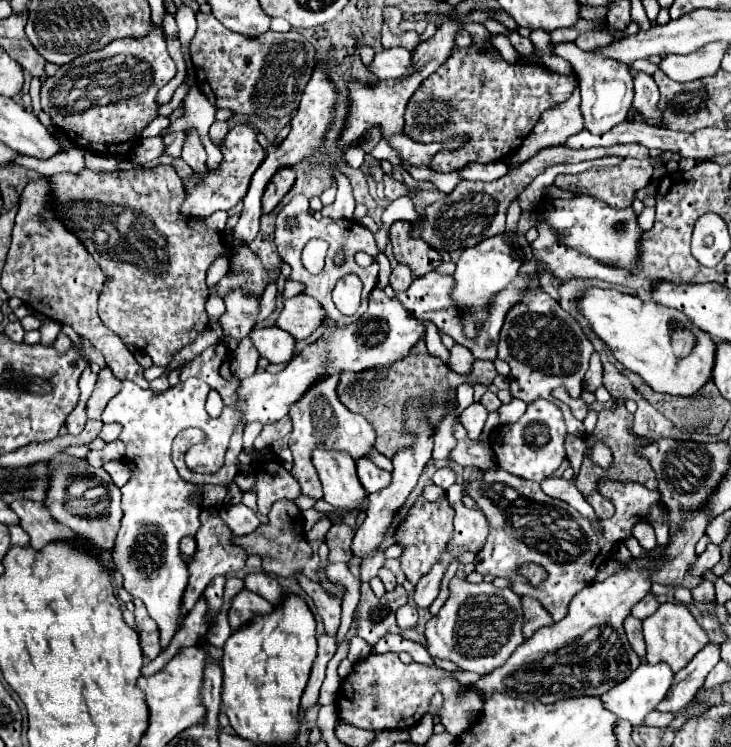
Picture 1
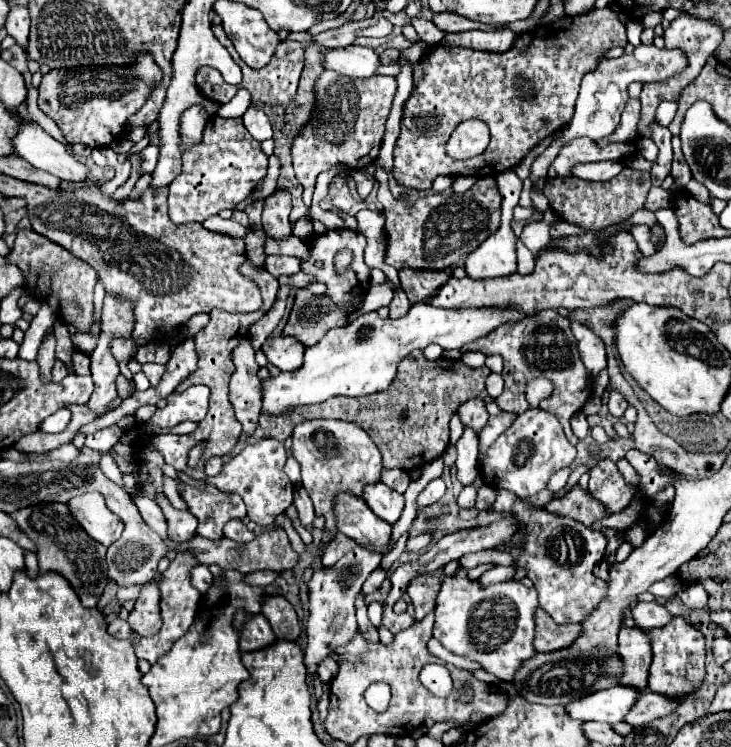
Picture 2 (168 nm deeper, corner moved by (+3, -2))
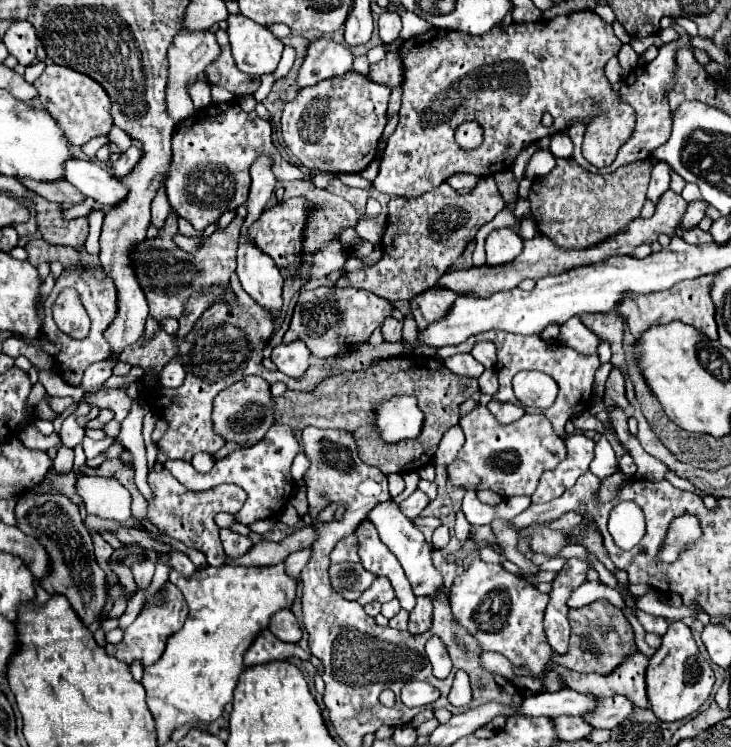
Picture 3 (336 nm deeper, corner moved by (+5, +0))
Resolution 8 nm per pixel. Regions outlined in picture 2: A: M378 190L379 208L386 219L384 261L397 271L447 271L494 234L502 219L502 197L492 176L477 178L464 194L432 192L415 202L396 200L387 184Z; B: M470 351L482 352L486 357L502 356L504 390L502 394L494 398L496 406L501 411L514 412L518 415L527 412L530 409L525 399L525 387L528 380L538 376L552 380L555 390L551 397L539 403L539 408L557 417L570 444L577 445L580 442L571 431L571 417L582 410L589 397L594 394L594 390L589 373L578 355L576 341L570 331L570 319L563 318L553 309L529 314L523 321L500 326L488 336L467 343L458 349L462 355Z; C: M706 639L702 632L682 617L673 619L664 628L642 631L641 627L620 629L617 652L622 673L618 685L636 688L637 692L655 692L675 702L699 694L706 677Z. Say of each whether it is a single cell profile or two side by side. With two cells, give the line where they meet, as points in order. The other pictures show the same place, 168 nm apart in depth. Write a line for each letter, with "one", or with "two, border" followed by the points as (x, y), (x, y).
A: one
B: one
C: two, border (648, 632), (652, 651), (647, 676), (648, 690)

